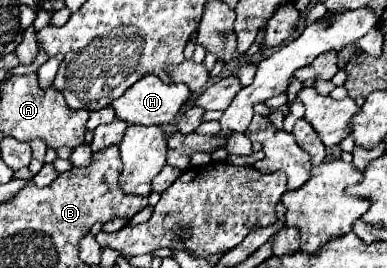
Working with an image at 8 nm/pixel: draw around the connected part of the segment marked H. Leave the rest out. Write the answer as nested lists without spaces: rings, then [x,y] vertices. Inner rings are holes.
[[[143,76],[143,80],[127,88],[127,92],[121,98],[113,100],[109,106],[115,110],[115,116],[127,124],[143,124],[143,126],[169,124],[173,122],[173,118],[177,116],[177,112],[181,110],[181,106],[187,102],[189,96],[191,92],[185,84],[165,84],[155,76]]]

